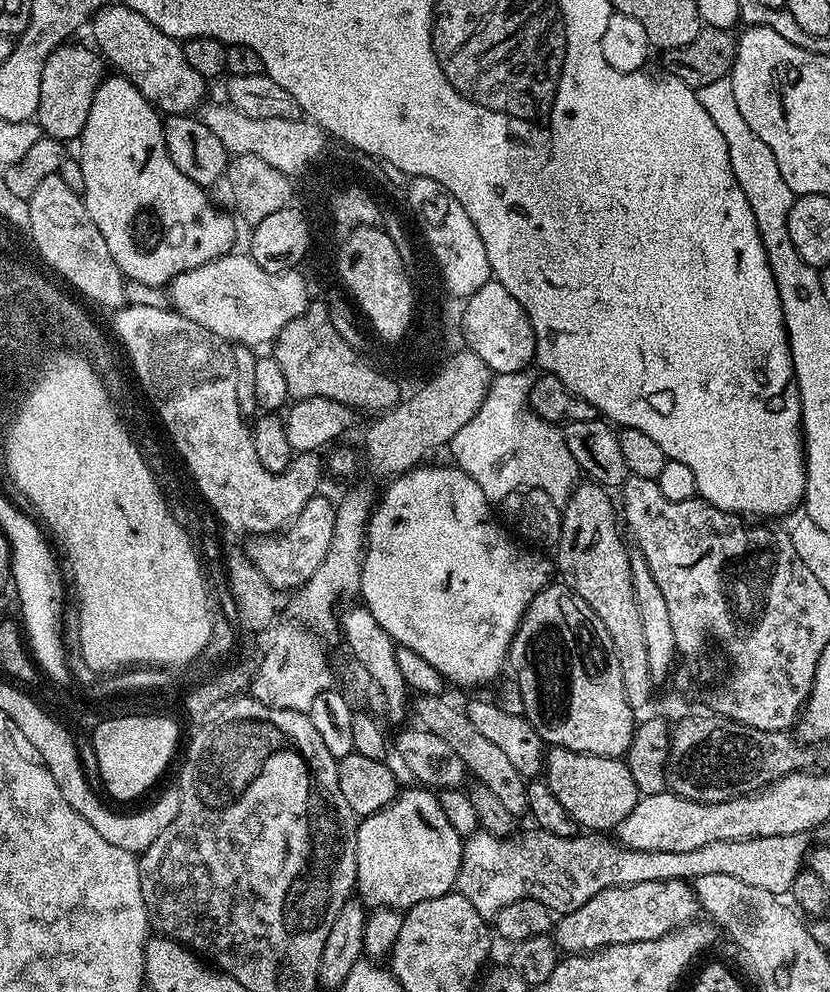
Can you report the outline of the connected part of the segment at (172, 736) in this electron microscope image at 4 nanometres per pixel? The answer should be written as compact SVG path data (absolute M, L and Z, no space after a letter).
M166 714L154 720L118 720L106 723L96 735L96 748L91 755L96 758L96 768L100 771L103 791L116 800L132 800L140 796L164 771L176 752L176 743L182 740L182 728Z

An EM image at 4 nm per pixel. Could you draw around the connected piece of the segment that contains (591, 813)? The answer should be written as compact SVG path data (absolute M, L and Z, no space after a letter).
M549 747L542 769L542 779L548 789L566 806L566 814L575 820L581 829L604 834L612 828L619 829L640 801L641 794L636 789L634 774L630 774L627 763L615 756L595 756L585 752L575 752L569 748Z

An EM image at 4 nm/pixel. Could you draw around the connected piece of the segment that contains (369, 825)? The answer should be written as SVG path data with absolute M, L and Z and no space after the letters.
M412 786L399 793L392 803L372 816L365 816L356 825L356 886L355 895L365 909L398 908L407 910L418 902L438 898L453 891L462 866L464 840L450 826L442 812L435 791L424 786Z

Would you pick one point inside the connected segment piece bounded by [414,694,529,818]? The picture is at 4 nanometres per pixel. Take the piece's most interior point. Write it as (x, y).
(490, 765)

